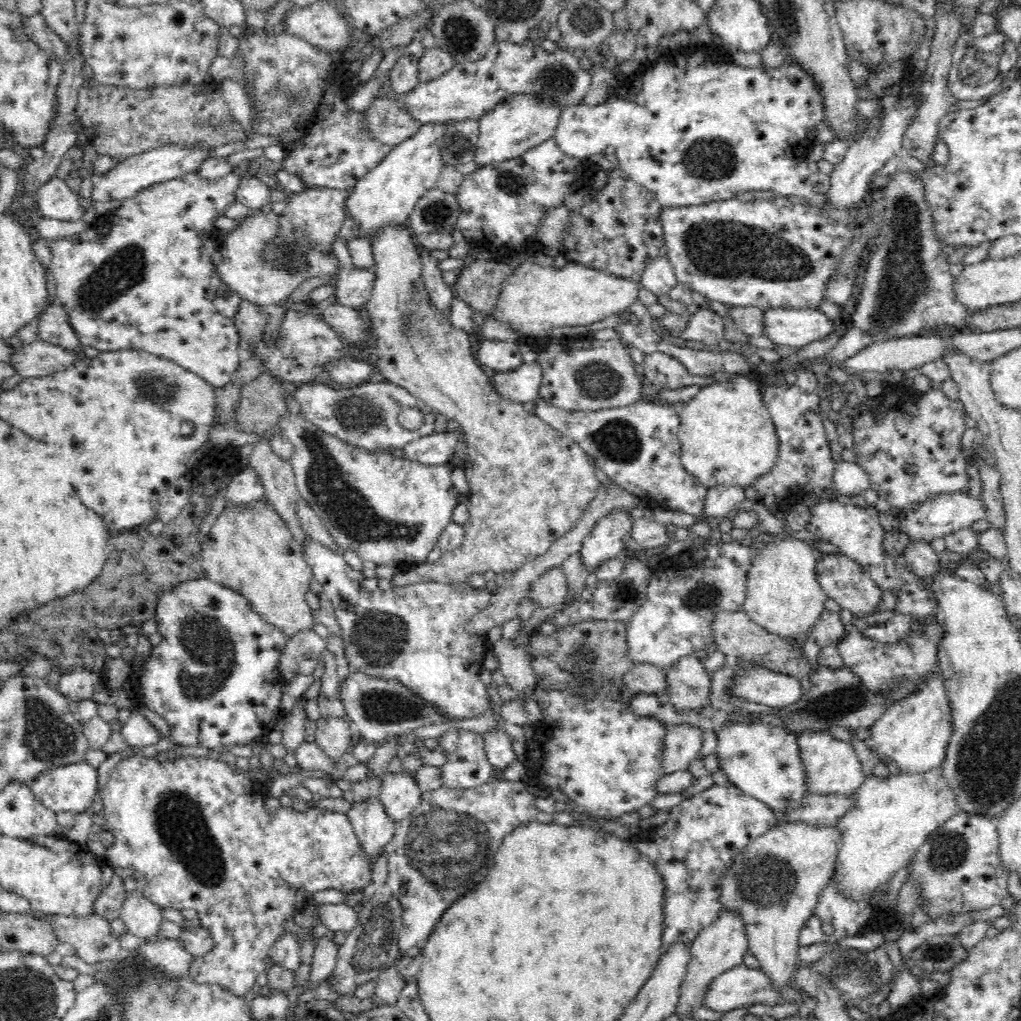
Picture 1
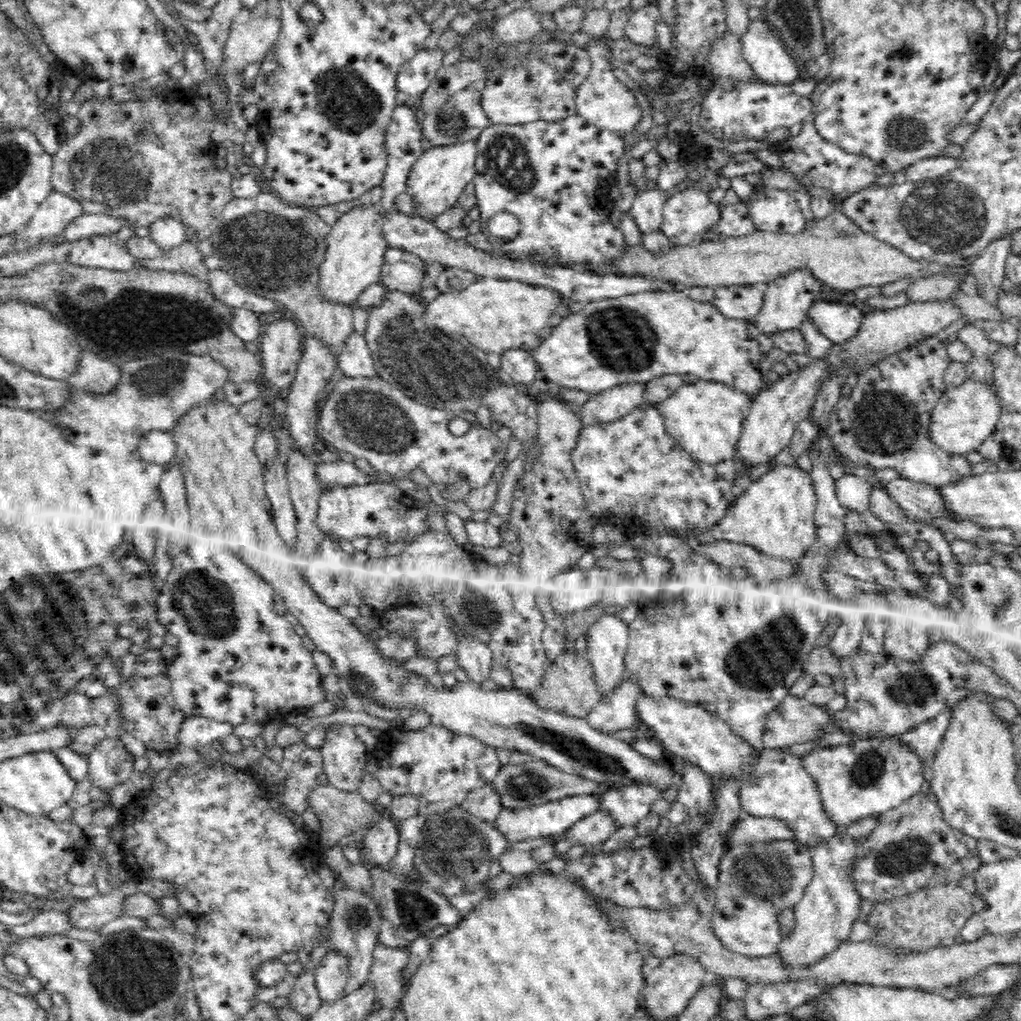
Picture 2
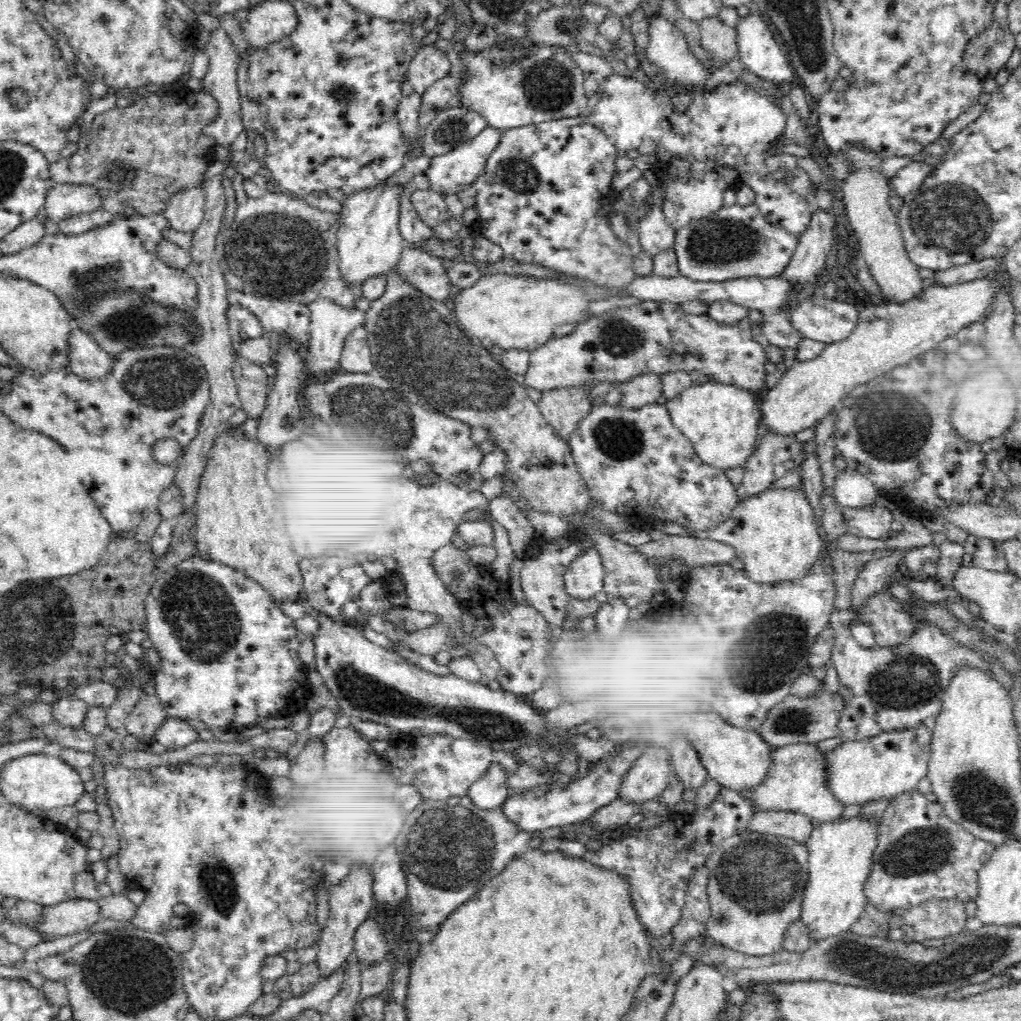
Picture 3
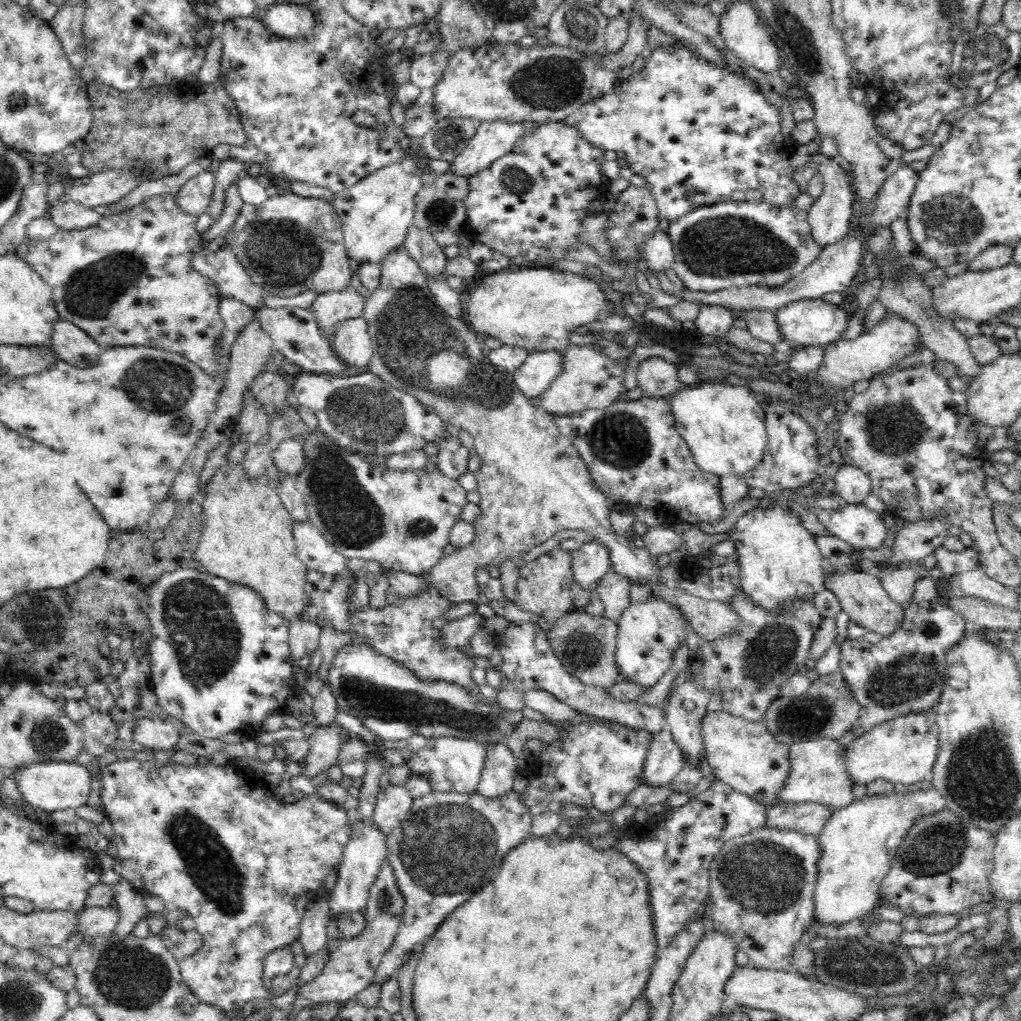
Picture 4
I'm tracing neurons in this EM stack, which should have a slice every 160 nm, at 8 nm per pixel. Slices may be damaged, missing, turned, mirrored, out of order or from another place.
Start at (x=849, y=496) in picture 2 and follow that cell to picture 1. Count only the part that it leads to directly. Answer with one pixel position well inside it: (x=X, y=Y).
(x=850, y=479)

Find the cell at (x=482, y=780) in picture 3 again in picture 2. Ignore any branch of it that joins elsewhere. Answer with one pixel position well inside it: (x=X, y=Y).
(x=484, y=803)

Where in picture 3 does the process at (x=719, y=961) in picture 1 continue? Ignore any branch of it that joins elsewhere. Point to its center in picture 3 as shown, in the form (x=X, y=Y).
(x=700, y=997)

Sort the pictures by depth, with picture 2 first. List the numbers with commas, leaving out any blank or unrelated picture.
2, 3, 4, 1

